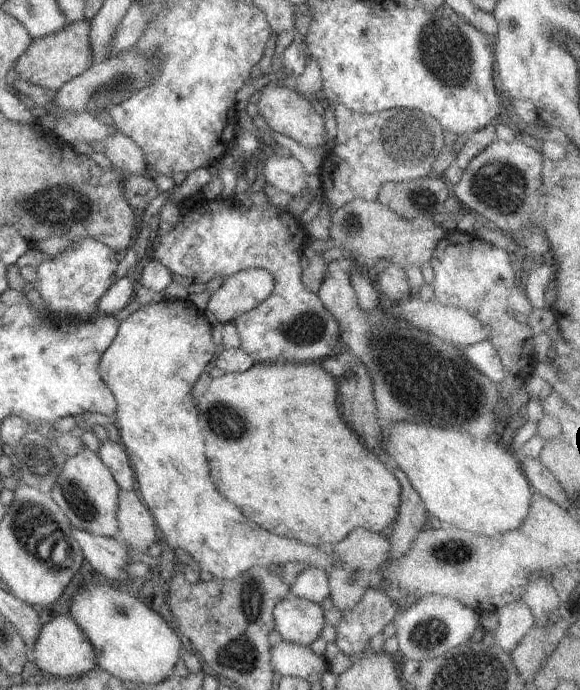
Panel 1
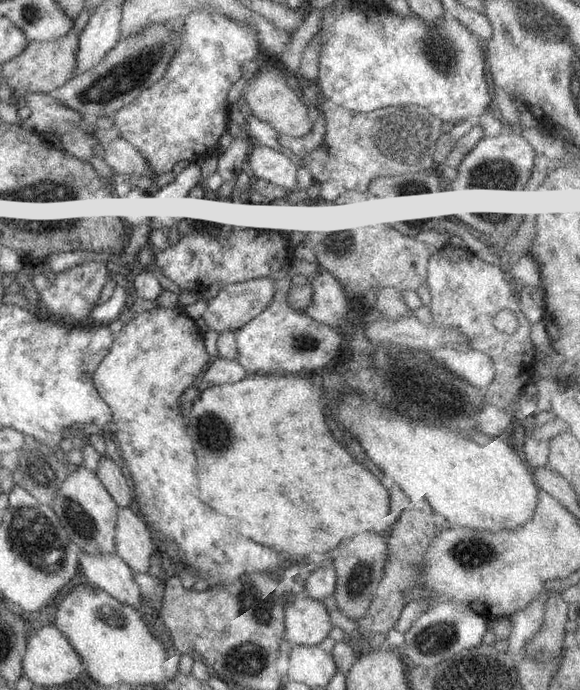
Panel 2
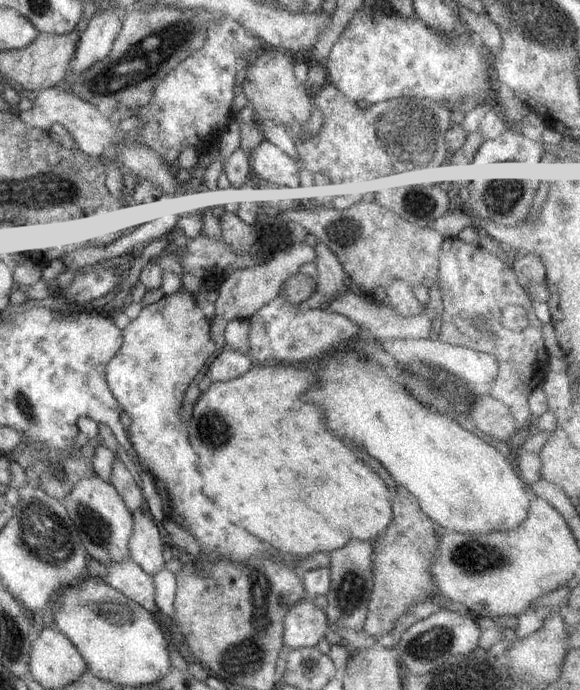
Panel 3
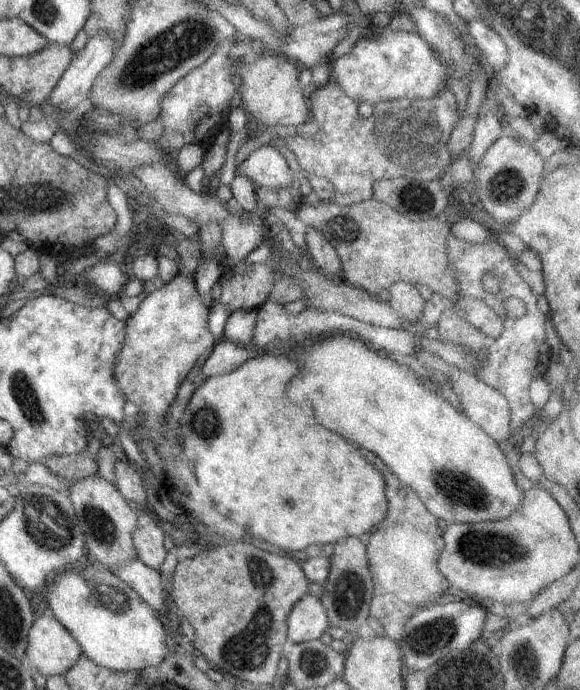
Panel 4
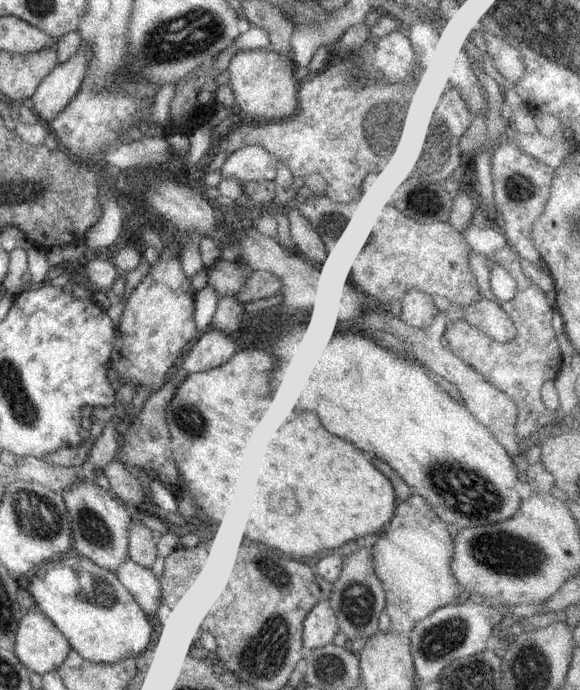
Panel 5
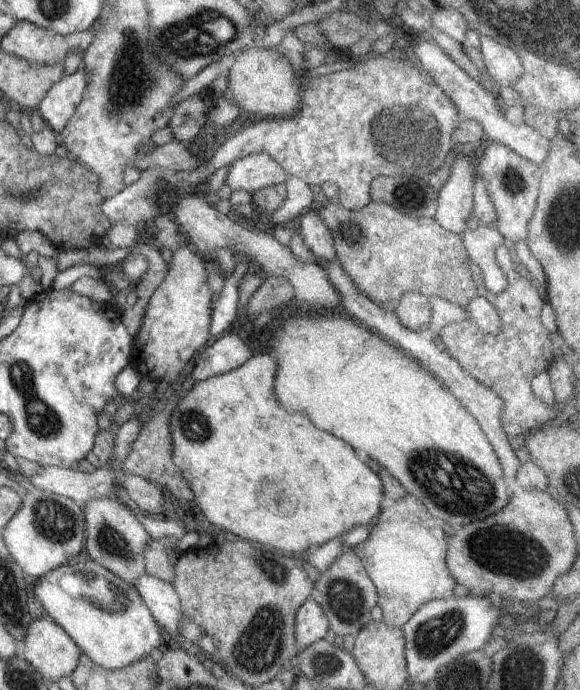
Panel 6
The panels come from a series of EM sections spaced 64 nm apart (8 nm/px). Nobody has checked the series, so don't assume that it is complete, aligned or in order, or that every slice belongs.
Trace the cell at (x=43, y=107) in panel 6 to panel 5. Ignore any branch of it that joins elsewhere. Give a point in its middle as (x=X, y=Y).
(x=58, y=89)

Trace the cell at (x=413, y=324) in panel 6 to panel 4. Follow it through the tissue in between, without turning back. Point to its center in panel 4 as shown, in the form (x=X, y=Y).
(x=405, y=301)

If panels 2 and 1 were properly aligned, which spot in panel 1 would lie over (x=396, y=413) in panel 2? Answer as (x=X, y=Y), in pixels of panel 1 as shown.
(x=403, y=403)

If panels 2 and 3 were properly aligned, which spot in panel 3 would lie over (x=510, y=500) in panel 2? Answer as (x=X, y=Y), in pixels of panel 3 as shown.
(x=504, y=507)

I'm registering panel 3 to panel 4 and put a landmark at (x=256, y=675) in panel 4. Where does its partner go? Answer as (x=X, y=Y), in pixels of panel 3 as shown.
(x=257, y=681)

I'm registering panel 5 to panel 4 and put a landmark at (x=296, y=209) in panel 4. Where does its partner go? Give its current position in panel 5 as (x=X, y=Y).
(x=283, y=203)

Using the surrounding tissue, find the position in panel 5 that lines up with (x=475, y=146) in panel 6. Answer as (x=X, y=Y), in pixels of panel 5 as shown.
(x=484, y=150)

